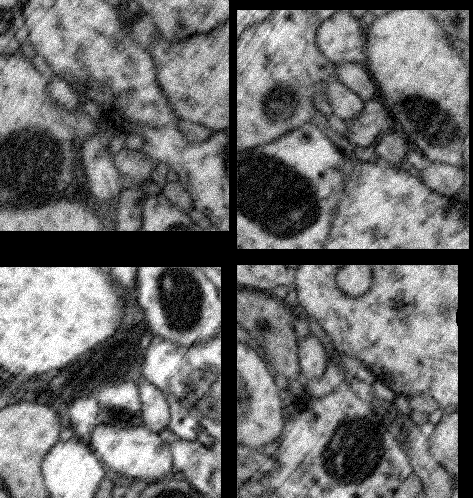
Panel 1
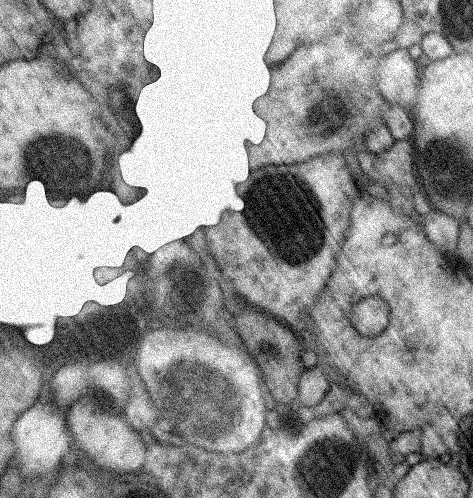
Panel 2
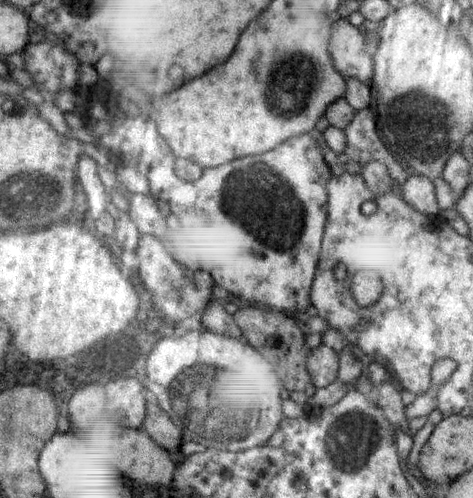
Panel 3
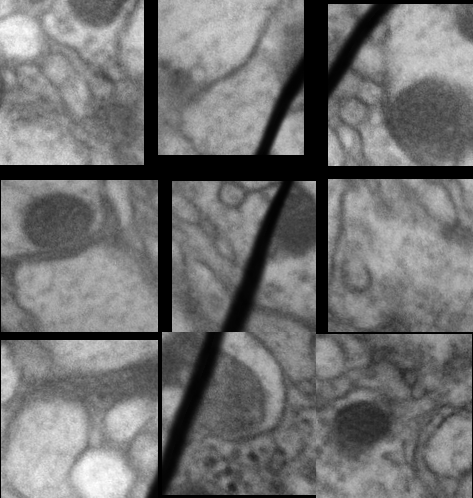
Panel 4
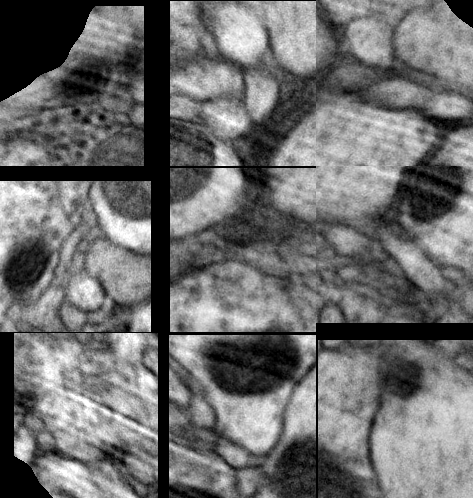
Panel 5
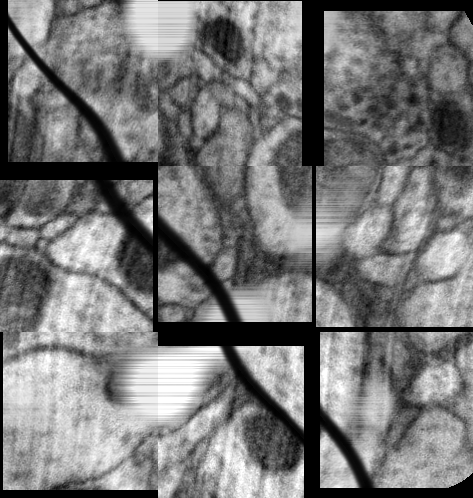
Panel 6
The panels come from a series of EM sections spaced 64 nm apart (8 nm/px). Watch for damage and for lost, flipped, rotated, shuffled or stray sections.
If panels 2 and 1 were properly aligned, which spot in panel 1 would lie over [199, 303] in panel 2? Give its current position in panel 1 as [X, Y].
[195, 306]

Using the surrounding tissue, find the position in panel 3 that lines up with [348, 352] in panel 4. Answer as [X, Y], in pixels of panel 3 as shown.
[344, 357]

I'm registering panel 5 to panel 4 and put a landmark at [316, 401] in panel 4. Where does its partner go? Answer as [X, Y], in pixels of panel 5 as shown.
[73, 246]

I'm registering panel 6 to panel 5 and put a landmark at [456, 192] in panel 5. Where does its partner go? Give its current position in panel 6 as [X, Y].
[264, 465]

